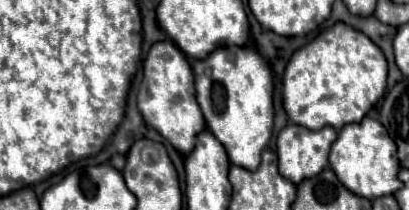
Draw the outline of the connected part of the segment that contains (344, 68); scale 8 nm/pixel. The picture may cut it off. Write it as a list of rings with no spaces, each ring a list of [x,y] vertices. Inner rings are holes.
[[[339,21],[293,53],[283,75],[283,105],[289,121],[297,125],[309,129],[331,125],[339,131],[343,125],[359,123],[383,97],[385,85],[387,59],[383,51],[365,33]]]

